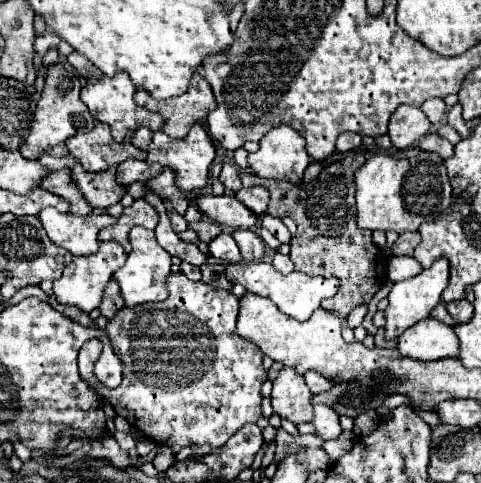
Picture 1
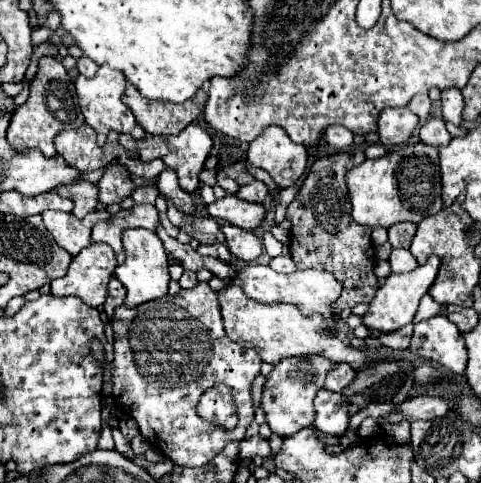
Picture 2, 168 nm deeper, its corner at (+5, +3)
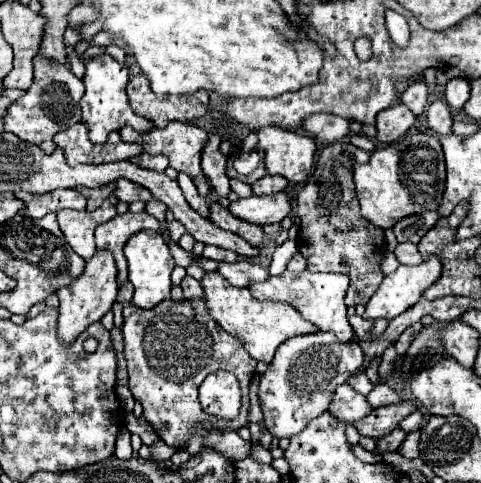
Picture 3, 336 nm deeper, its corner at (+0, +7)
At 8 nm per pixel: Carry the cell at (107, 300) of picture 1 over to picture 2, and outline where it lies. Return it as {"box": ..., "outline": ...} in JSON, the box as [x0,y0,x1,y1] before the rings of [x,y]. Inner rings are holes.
{"box":[105,276,125,318],"outline":[[[113,276],[111,282],[109,282],[109,296],[107,296],[107,302],[105,302],[105,314],[111,318],[115,308],[121,306],[125,302],[125,286]]]}

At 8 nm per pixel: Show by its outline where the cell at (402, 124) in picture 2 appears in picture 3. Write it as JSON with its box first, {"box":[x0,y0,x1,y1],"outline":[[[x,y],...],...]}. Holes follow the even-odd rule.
{"box":[376,104,416,144],"outline":[[[404,104],[386,108],[376,116],[376,128],[378,128],[376,138],[384,144],[392,144],[400,136],[404,136],[414,126],[414,122],[416,116]]]}

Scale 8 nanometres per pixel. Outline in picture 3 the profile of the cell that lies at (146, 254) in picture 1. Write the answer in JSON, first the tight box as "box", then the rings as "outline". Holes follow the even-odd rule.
{"box":[124,230,174,308],"outline":[[[140,230],[132,236],[132,240],[128,240],[126,248],[124,248],[124,256],[128,260],[128,280],[134,286],[134,298],[132,304],[138,308],[152,308],[158,302],[170,298],[170,274],[174,270],[174,258],[168,250],[168,244],[164,242],[164,238],[154,232],[154,230]]]}

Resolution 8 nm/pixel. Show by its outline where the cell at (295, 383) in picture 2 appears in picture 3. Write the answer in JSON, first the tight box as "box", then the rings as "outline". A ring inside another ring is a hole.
{"box":[260,332,364,438],"outline":[[[314,332],[308,336],[294,336],[292,340],[286,340],[280,344],[276,350],[274,360],[270,362],[268,370],[262,374],[260,380],[260,402],[262,402],[262,412],[264,412],[264,424],[268,432],[276,438],[292,438],[298,432],[302,432],[310,420],[320,416],[322,412],[328,410],[328,404],[332,400],[332,392],[336,390],[338,384],[344,384],[348,376],[360,370],[364,362],[364,354],[356,342],[338,342],[332,332]]]}

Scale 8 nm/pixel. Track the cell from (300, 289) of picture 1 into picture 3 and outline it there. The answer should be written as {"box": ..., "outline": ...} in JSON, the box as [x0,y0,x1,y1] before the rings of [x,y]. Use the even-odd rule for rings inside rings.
{"box":[248,270,354,342],"outline":[[[286,270],[280,276],[268,276],[264,282],[252,282],[248,288],[256,300],[280,300],[280,302],[292,304],[296,310],[300,310],[300,314],[306,320],[316,324],[320,330],[334,332],[340,342],[350,342],[354,336],[354,330],[348,324],[348,314],[346,314],[346,304],[344,304],[344,296],[348,290],[348,276],[344,274]]]}

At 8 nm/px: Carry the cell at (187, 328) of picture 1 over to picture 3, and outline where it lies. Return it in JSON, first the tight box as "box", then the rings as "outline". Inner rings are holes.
{"box":[124,298,256,456],"outline":[[[204,298],[194,300],[164,300],[150,310],[136,308],[128,304],[124,308],[124,358],[128,364],[128,388],[132,396],[142,404],[144,418],[152,424],[154,432],[172,448],[184,448],[190,456],[198,456],[204,450],[204,440],[210,434],[202,424],[214,422],[198,402],[198,388],[202,380],[216,372],[220,366],[236,374],[240,380],[244,396],[244,424],[216,424],[220,432],[240,430],[250,424],[250,402],[248,402],[248,384],[256,372],[256,360],[246,352],[246,348],[224,332],[210,316]],[[180,332],[180,334],[178,334]],[[218,334],[218,338],[216,338]],[[184,340],[184,342],[182,342]],[[176,344],[186,348],[178,350]]]}

